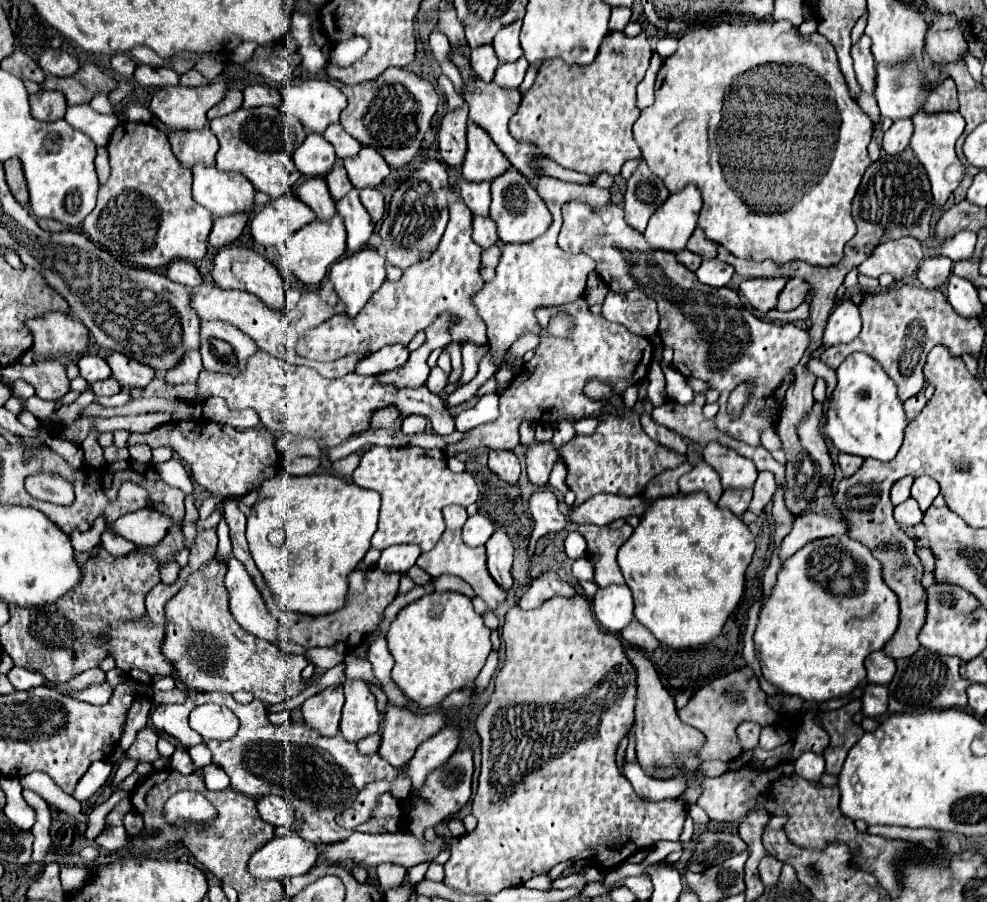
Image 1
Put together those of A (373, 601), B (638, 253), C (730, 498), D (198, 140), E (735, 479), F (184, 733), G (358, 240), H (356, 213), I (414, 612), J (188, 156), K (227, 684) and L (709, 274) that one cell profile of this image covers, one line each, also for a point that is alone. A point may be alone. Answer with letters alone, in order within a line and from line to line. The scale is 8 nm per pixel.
A
B
C
D J
E
F
G H
I
K
L

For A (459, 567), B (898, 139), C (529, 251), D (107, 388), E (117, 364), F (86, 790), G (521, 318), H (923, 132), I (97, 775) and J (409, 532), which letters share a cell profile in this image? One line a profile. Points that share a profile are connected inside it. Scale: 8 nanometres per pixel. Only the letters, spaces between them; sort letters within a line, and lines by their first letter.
A
B
C G
D
E
F I
H
J

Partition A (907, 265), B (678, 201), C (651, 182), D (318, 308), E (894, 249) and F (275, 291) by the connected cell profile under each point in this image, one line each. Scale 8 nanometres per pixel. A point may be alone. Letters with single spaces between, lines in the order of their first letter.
A E
B
C
D
F

